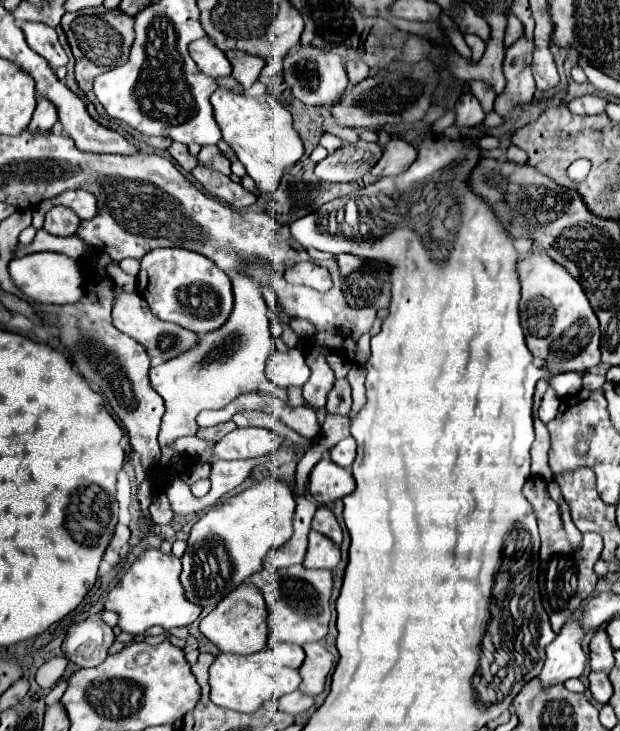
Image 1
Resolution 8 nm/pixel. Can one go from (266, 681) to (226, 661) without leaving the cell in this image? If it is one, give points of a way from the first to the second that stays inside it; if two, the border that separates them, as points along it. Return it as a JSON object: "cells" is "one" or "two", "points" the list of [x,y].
{"cells":"one","points":[[245,679]]}

